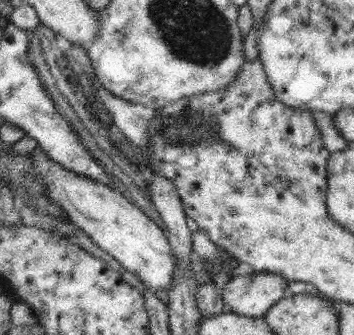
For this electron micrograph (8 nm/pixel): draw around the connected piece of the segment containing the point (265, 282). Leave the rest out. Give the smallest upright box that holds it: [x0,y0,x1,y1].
[220,263,290,317]

